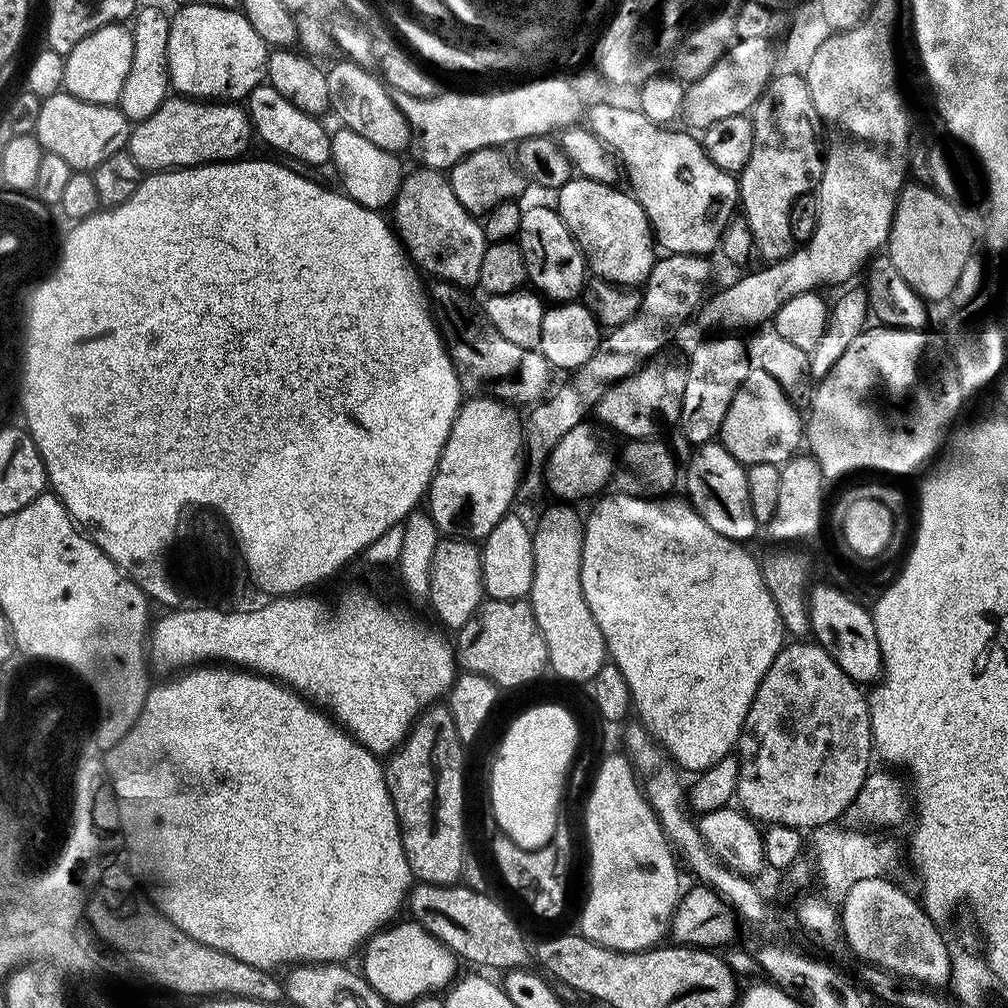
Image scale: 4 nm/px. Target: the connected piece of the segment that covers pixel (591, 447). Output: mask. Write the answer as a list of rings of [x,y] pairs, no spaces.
[[[592,422],[574,426],[574,430],[562,434],[558,446],[554,446],[554,450],[548,456],[548,461],[543,466],[544,483],[547,491],[552,491],[556,495],[557,501],[576,502],[572,500],[584,500],[587,496],[596,498],[605,491],[603,488],[610,484],[618,460],[614,452],[612,456],[612,448],[608,445],[608,440],[603,434],[605,435]]]

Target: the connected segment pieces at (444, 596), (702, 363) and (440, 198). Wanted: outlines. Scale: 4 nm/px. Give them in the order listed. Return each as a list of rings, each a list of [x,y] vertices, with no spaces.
[[[440,538],[430,562],[430,594],[428,604],[436,616],[445,624],[445,629],[459,630],[470,622],[474,610],[483,604],[484,583],[482,582],[482,558],[480,548],[473,541],[459,538]]]
[[[734,334],[715,336],[718,337],[702,341],[686,360],[686,391],[683,394],[678,432],[681,432],[692,446],[711,442],[719,435],[721,424],[725,421],[726,411],[730,408],[734,394],[745,381],[746,374],[752,369],[747,343],[744,344],[734,337],[737,336]]]
[[[423,166],[417,169],[417,172],[412,172],[409,176],[407,173],[401,179],[400,189],[397,190],[396,199],[390,208],[390,220],[400,243],[404,246],[407,259],[411,260],[421,273],[429,272],[432,275],[430,277],[437,281],[452,283],[465,290],[472,290],[472,287],[475,289],[482,274],[482,254],[486,254],[490,243],[484,236],[483,223],[477,217],[471,216],[466,206],[462,206],[462,202],[458,202],[458,197],[455,196],[443,171]]]

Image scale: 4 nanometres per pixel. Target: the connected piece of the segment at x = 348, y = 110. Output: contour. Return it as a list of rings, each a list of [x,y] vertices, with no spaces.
[[[340,58],[333,68],[327,69],[326,83],[330,89],[330,102],[328,103],[331,115],[340,119],[343,127],[354,130],[354,134],[362,134],[378,146],[378,150],[386,150],[397,154],[409,151],[412,139],[410,126],[406,118],[402,118],[402,110],[394,106],[394,98],[387,84],[375,71],[356,64],[353,60]]]

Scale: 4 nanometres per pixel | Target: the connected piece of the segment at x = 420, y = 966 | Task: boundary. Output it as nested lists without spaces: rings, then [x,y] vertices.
[[[415,922],[400,923],[381,928],[368,939],[362,949],[362,975],[389,1005],[410,1006],[419,996],[443,993],[457,979],[458,957],[422,925]]]

